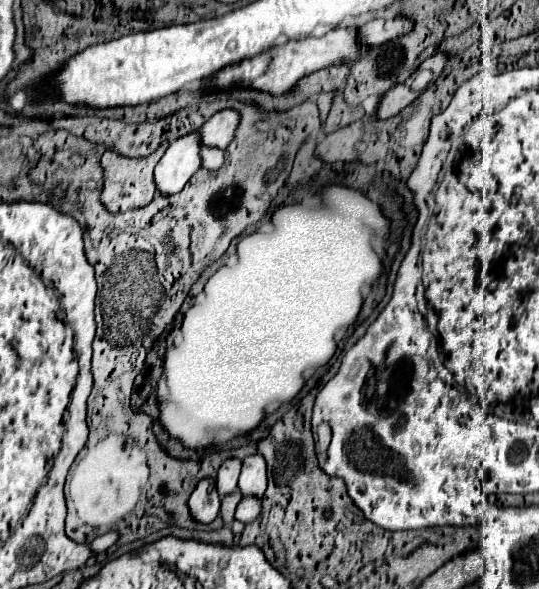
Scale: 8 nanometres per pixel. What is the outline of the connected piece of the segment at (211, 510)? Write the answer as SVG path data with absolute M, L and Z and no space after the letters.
M215 477L201 479L189 497L191 515L201 523L211 523L219 515L219 507L221 507L221 499L217 493Z

